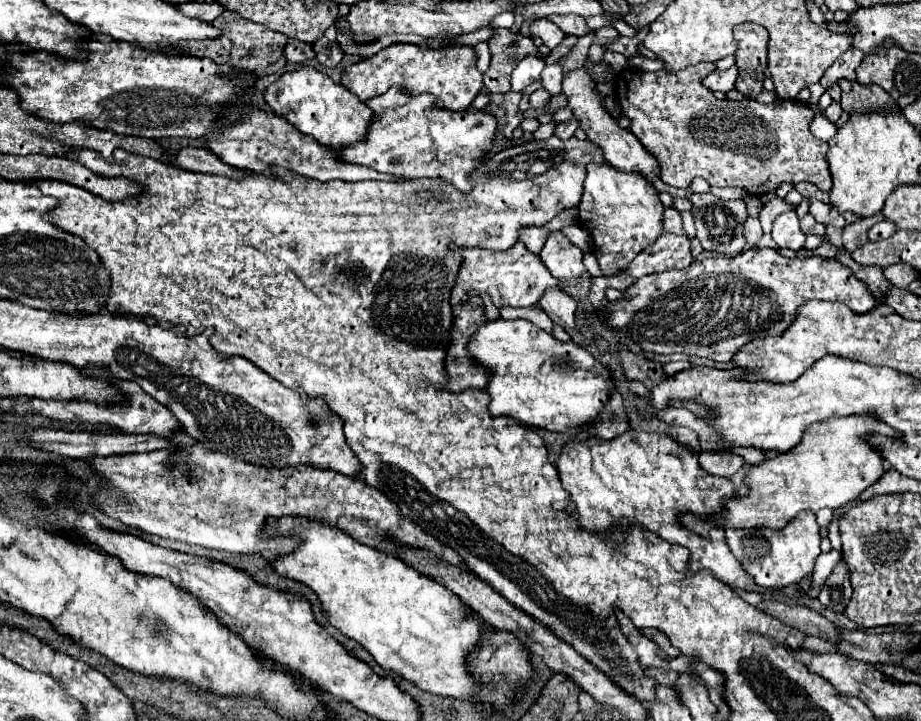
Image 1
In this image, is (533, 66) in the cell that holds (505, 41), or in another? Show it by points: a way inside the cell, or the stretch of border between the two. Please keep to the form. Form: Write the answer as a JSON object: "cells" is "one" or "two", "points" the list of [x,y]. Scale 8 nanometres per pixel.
{"cells":"two","points":[[511,90],[511,74],[514,72],[515,66],[518,66],[518,63],[523,58],[529,56],[538,56],[539,58],[543,58]]}

